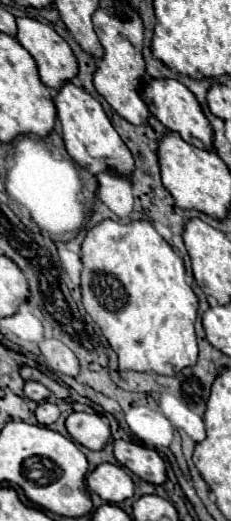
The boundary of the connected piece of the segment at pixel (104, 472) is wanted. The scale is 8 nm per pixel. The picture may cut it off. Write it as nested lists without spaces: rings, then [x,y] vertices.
[[[101,463],[87,475],[87,487],[107,503],[119,503],[133,497],[133,479],[129,473],[113,463]]]

